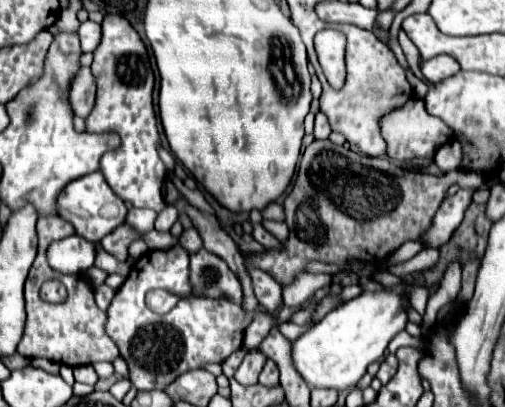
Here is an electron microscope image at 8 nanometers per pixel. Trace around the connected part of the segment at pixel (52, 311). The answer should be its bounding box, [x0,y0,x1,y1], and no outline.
[18,216,118,366]

